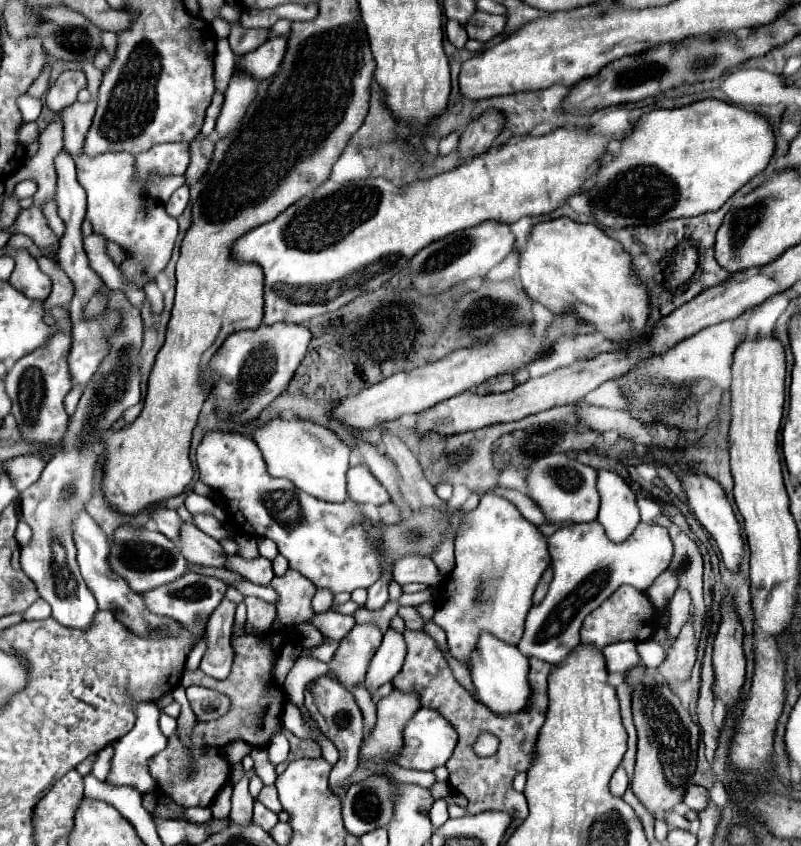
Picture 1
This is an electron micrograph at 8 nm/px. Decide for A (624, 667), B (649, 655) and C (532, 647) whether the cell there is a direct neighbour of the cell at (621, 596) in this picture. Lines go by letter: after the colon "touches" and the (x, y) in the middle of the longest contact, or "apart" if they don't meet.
A: touches (619, 642)
B: touches (644, 641)
C: touches (606, 599)

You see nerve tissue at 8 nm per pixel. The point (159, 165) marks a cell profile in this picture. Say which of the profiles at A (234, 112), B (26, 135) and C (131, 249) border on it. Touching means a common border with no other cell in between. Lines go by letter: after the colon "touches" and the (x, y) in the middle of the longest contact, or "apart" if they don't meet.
A: apart
B: apart
C: touches (135, 178)

